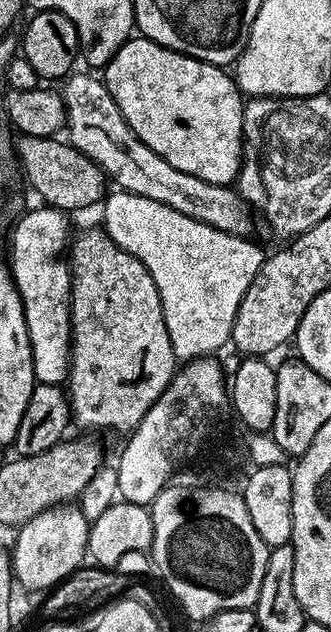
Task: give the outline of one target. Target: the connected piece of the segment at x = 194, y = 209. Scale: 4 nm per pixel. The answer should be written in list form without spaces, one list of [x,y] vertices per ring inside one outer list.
[[[72,73],[61,88],[67,110],[68,143],[101,167],[120,191],[145,196],[174,208],[182,215],[207,223],[207,181],[183,173],[144,144],[121,116],[106,83],[87,74]]]

